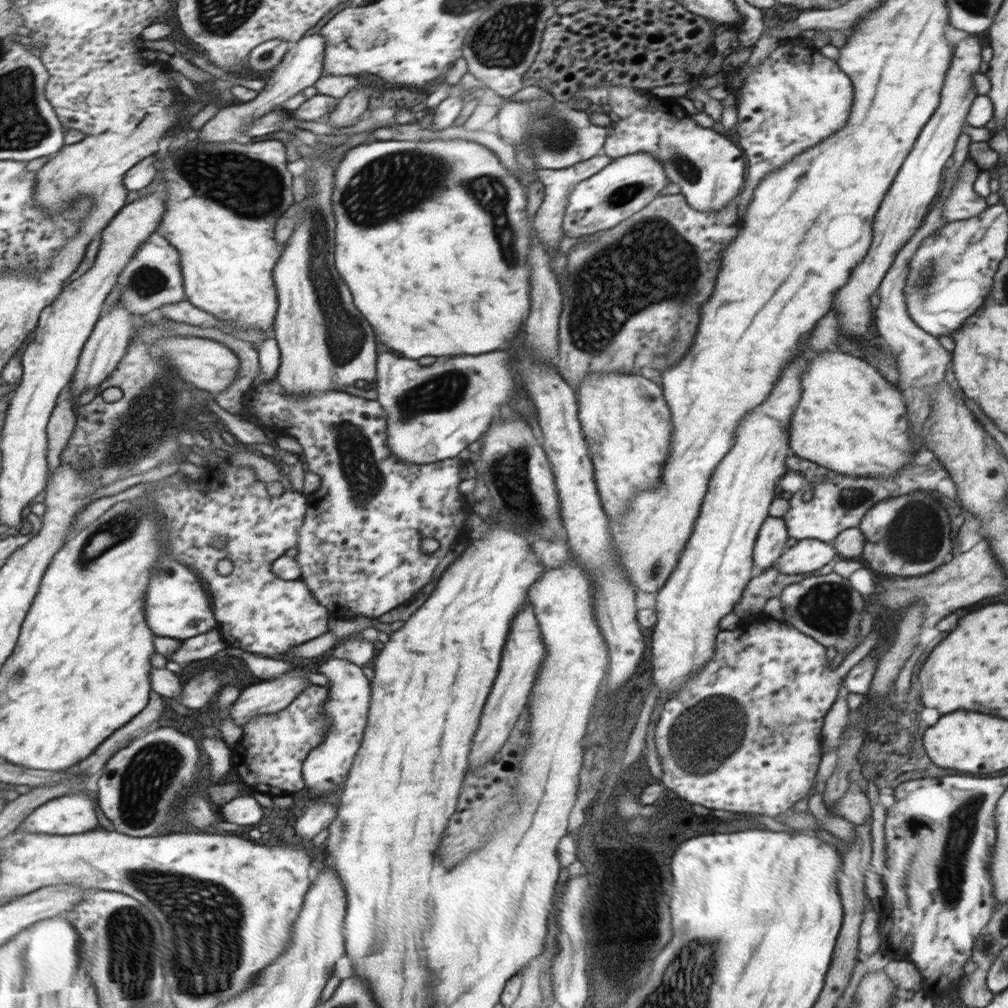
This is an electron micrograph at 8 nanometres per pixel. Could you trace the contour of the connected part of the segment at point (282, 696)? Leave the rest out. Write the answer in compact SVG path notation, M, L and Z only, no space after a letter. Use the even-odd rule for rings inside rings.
M290 672L284 678L248 686L241 693L242 698L238 698L236 704L228 708L227 716L232 716L232 720L238 726L244 726L252 718L256 718L256 714L260 716L260 714L274 714L274 712L284 710L298 694L310 685L311 682L302 676L302 672Z

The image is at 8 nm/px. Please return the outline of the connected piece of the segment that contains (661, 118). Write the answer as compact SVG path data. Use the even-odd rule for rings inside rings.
M620 88L620 90L626 90L630 94L634 94L634 102L638 104L646 104L646 108L642 108L642 112L638 112L638 120L640 124L636 124L634 128L642 128L648 132L648 128L656 128L656 134L632 134L632 126L628 126L628 120L620 120L616 122L616 128L608 128L608 138L606 138L606 146L604 146L604 154L616 158L626 156L627 154L634 154L634 152L646 152L652 153L653 157L656 157L663 164L666 176L670 178L670 182L679 184L681 193L685 196L688 204L699 210L700 212L713 212L713 210L722 210L725 206L728 206L738 193L744 187L744 170L747 168L747 161L744 152L740 147L736 146L736 143L730 141L729 136L725 136L720 132L715 132L714 129L707 129L700 126L692 117L682 116L680 118L680 112L684 114L683 108L676 108L676 112L668 112L668 105L676 104L676 99L673 98L654 98L654 96L646 96L646 92L642 90L634 90L634 88Z

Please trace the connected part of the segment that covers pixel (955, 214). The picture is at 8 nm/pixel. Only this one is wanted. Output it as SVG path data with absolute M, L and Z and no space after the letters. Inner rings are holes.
M967 159L959 172L955 187L943 202L943 217L947 222L974 218L989 207L986 199L973 189L980 172L976 163Z

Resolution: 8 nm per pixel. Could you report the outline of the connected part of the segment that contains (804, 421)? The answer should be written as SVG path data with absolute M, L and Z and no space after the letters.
M840 350L813 354L808 369L802 377L802 397L794 411L789 432L789 447L796 456L814 462L834 473L846 476L890 476L912 465L920 448L920 441L914 444L913 432L907 405L902 400L898 386L888 382L862 357L855 358Z

